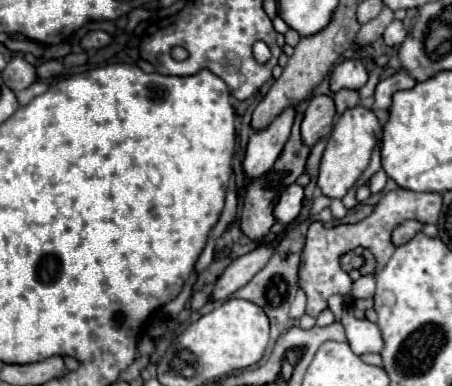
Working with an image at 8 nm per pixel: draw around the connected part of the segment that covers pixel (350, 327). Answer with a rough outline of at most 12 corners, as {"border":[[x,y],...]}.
{"border":[[343,311],[347,343],[355,355],[381,353],[375,323]]}

